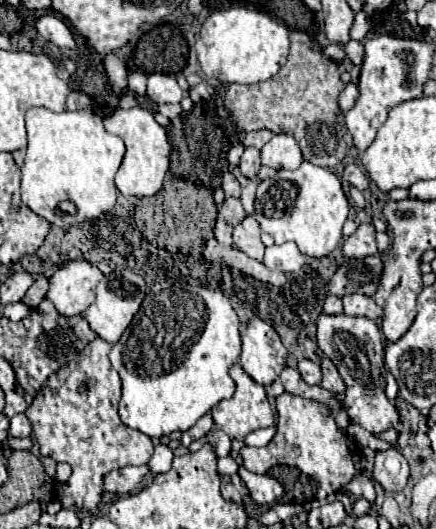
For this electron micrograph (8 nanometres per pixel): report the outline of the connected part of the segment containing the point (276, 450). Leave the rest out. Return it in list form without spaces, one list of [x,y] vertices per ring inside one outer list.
[[[283,392],[277,396],[277,434],[263,448],[243,446],[239,456],[243,458],[243,466],[255,474],[265,474],[269,468],[283,464],[295,466],[303,474],[315,478],[318,483],[316,498],[325,500],[327,494],[334,493],[359,472],[359,464],[355,462],[355,444],[341,432],[323,402],[305,400],[301,396],[293,396]]]

